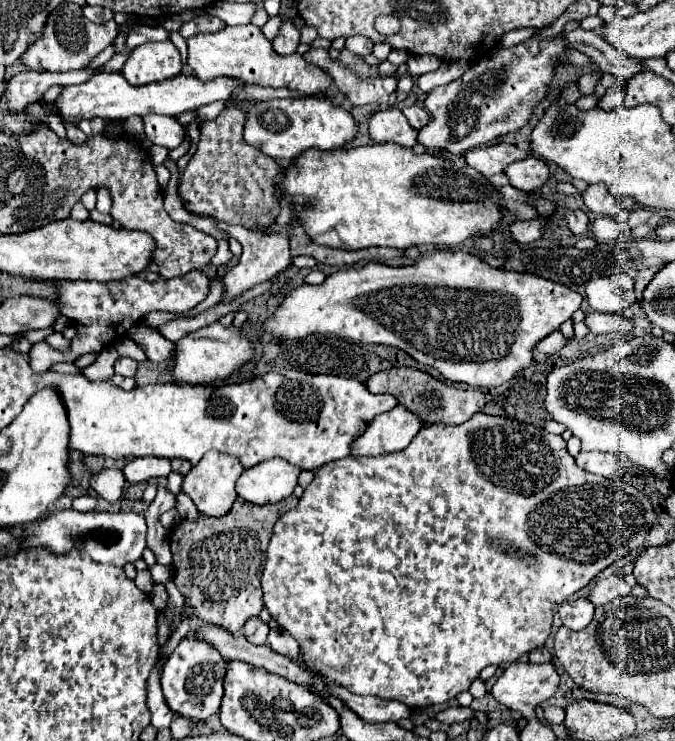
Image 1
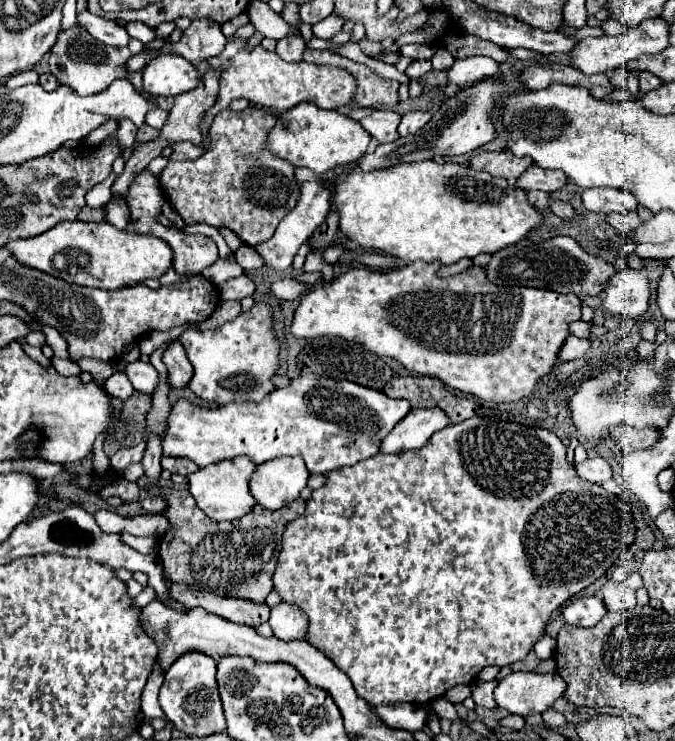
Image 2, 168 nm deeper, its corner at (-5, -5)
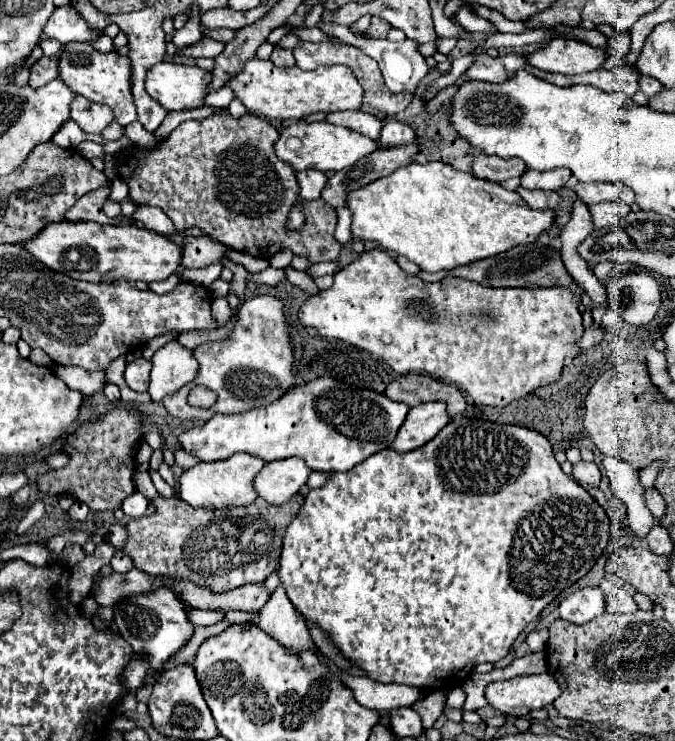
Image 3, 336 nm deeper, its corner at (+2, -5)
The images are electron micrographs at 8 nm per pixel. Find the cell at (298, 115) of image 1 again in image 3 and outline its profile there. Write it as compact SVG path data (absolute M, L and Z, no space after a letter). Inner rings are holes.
M293 122L281 132L275 144L275 152L279 160L291 164L295 172L309 170L309 168L315 168L321 172L339 172L343 168L353 166L357 160L369 156L371 152L375 152L375 148L377 148L375 140L327 122L311 122L311 124Z

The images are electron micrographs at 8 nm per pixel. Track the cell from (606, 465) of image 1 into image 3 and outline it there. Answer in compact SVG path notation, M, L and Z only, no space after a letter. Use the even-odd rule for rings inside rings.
M579 460L577 464L573 464L573 478L579 484L591 484L591 486L599 486L601 480L601 470L595 462L583 462Z

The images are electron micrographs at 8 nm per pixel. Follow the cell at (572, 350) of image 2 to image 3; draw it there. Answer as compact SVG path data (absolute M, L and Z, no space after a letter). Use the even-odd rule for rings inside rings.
M593 324L593 326L585 328L585 334L583 334L583 338L579 340L579 348L581 348L581 350L593 348L595 344L599 344L599 342L603 340L605 332L607 332L607 328L605 328L605 326L595 326L595 324Z

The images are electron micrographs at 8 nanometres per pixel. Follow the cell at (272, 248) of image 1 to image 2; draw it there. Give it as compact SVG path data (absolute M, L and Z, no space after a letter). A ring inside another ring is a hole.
M316 180L316 182L306 182L300 188L300 198L298 204L280 220L280 226L276 228L274 236L262 244L256 244L254 250L262 256L264 266L284 272L292 266L292 260L298 252L298 248L320 228L328 216L330 210L330 196L328 196L328 180Z

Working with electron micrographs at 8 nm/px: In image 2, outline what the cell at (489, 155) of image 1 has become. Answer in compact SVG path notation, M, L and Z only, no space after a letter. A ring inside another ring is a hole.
M510 150L504 152L480 152L470 158L470 166L474 170L484 170L492 176L502 178L518 178L530 164L534 164L532 158L518 158Z

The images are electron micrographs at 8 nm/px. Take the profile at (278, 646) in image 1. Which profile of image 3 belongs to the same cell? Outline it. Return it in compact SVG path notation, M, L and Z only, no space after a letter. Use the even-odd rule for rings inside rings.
M185 604L185 612L187 612L187 620L193 626L209 626L209 624L217 624L223 618L223 612L213 612L213 610L201 610L201 608L193 608L189 604Z

